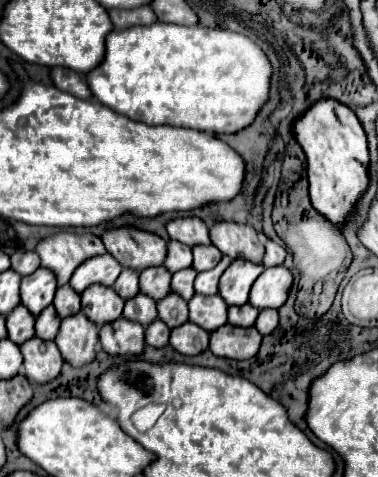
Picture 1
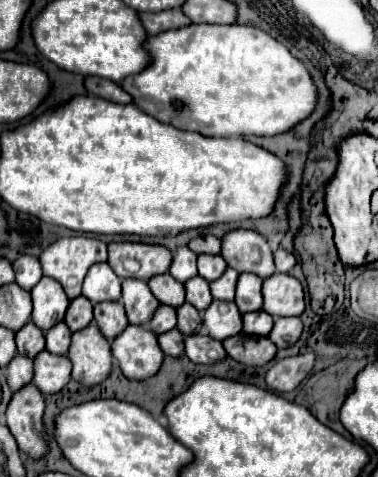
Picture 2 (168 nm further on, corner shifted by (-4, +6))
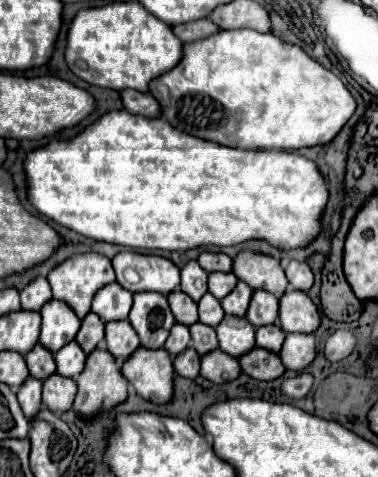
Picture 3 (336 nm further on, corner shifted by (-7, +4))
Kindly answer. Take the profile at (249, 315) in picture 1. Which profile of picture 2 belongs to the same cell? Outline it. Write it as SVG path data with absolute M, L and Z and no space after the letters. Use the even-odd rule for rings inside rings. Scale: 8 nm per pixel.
M264 310L242 314L242 330L244 334L268 334L272 330L272 316Z

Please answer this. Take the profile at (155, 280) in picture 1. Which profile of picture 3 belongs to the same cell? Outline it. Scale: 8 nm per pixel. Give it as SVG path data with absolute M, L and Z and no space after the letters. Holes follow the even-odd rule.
M181 290L179 292L173 292L169 298L169 306L171 306L171 312L175 316L175 320L183 326L193 326L199 322L199 316L197 316L197 304L187 296L183 294Z

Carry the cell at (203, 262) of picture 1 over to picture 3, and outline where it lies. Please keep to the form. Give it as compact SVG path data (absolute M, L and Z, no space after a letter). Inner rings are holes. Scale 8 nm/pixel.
M209 274L209 292L217 298L223 300L235 286L237 286L237 278L233 274Z

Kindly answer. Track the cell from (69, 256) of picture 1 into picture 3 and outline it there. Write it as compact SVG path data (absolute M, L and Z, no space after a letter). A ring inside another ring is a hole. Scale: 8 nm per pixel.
M77 254L71 256L69 260L65 260L63 264L59 264L55 270L49 272L49 284L53 288L53 298L65 302L69 308L73 308L73 312L79 316L79 320L83 320L89 312L91 312L91 300L93 296L107 284L115 282L115 272L111 266L111 260L101 256L101 254Z

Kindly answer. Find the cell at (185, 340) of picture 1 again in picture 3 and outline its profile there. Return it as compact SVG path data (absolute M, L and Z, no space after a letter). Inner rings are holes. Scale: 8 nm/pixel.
M213 350L201 360L201 376L215 384L225 384L241 376L241 366L233 356L227 356L221 350Z

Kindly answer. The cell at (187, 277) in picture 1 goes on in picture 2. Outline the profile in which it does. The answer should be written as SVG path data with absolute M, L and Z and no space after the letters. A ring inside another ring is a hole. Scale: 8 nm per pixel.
M194 276L190 278L186 284L186 300L198 308L198 310L204 310L204 306L208 306L208 302L212 302L212 294L210 294L210 288L208 288L208 282L200 276Z

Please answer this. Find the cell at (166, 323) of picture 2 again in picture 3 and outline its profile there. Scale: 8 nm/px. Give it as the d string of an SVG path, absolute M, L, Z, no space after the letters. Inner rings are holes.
M175 324L175 328L171 330L171 336L167 338L165 350L171 354L171 358L179 356L181 352L185 352L191 346L191 334L189 328L183 328L181 324Z

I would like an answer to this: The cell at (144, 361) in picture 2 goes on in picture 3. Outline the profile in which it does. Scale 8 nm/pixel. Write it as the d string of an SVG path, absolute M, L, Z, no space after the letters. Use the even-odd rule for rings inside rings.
M139 348L127 364L123 376L133 384L137 394L153 404L167 404L173 398L173 360L167 350L151 352Z

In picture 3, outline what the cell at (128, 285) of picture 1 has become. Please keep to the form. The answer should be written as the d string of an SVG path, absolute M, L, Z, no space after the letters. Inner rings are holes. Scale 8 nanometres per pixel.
M139 292L133 296L129 322L135 328L143 348L159 350L165 346L165 340L175 324L175 318L169 310L167 296L159 296L153 292Z

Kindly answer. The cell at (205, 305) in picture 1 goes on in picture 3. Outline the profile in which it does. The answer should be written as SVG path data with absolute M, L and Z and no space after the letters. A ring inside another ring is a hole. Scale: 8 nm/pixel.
M225 316L217 328L219 348L233 358L241 358L243 354L257 348L255 342L255 328L247 318Z

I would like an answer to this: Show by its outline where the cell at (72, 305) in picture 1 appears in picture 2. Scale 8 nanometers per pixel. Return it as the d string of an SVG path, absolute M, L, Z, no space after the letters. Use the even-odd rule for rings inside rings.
M76 296L70 300L70 306L66 310L66 316L64 316L70 332L76 332L76 330L82 330L84 326L88 326L88 322L92 320L92 302L84 296Z

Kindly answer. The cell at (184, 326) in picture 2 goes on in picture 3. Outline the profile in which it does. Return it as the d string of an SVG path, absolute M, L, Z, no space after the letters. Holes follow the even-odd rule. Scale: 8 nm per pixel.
M199 322L199 324L193 324L189 330L191 330L191 338L193 338L193 348L199 352L199 356L205 356L219 348L217 334L213 328L207 328L205 324Z

